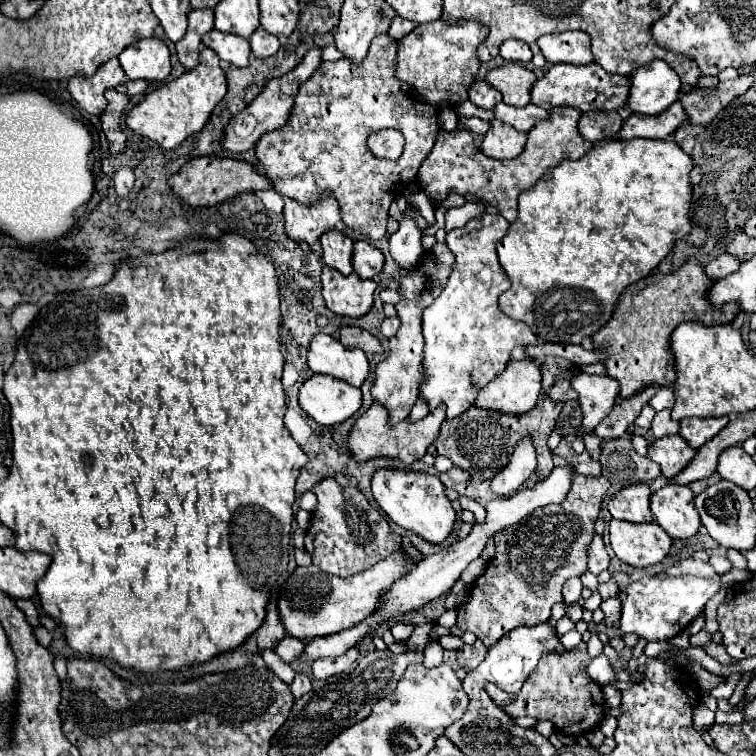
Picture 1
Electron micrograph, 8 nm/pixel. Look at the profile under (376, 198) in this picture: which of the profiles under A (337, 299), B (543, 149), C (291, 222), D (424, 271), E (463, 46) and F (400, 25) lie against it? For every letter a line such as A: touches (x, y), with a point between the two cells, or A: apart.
A: apart
B: touches (426, 155)
C: touches (317, 200)
D: apart
E: touches (410, 84)
F: touches (392, 37)

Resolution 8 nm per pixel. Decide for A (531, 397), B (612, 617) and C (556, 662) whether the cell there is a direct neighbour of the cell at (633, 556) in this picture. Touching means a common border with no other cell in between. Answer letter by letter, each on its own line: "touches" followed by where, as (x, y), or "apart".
A: apart
B: apart
C: apart

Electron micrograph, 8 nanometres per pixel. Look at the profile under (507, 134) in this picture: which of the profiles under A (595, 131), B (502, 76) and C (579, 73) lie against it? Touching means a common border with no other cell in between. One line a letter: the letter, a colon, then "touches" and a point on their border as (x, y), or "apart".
A: apart
B: apart
C: apart

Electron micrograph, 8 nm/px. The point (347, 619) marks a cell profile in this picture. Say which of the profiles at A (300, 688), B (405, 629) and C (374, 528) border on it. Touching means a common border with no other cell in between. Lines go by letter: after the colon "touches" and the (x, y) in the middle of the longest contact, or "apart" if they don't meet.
A: apart
B: apart
C: touches (353, 574)

